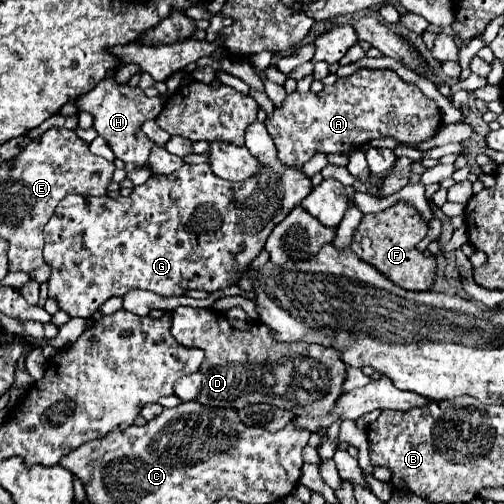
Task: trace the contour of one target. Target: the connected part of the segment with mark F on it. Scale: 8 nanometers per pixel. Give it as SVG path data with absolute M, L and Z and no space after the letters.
M399 201L379 213L363 215L353 235L351 249L363 261L379 269L395 285L403 289L411 289L411 291L425 291L433 287L435 273L437 273L435 257L425 257L421 251L417 251L417 243L425 237L425 233L427 233L427 223L423 221L421 213L413 205Z

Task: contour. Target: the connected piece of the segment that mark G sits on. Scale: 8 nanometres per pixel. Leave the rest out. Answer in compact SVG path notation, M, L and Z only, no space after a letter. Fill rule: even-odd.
M261 121L247 127L245 143L253 143L253 157L263 165L263 173L241 183L223 181L213 175L207 163L201 163L183 165L171 175L151 175L149 181L135 187L129 197L65 197L43 229L45 263L51 265L49 297L57 301L59 309L69 317L89 317L97 315L109 297L125 295L127 289L145 289L173 297L187 289L213 293L225 285L233 285L239 271L259 255L271 229L313 189L307 175L283 165L275 157L275 145Z

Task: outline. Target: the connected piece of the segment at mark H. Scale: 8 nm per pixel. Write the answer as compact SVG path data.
M113 73L107 79L103 79L91 93L79 97L75 101L75 105L81 111L87 111L95 117L97 133L109 143L109 147L113 149L117 159L121 159L123 163L133 163L133 165L145 165L147 163L147 157L151 153L153 143L141 131L141 125L147 119L155 119L161 113L161 109L163 109L163 99L161 97L149 99L139 87L117 85L115 83L115 73Z

